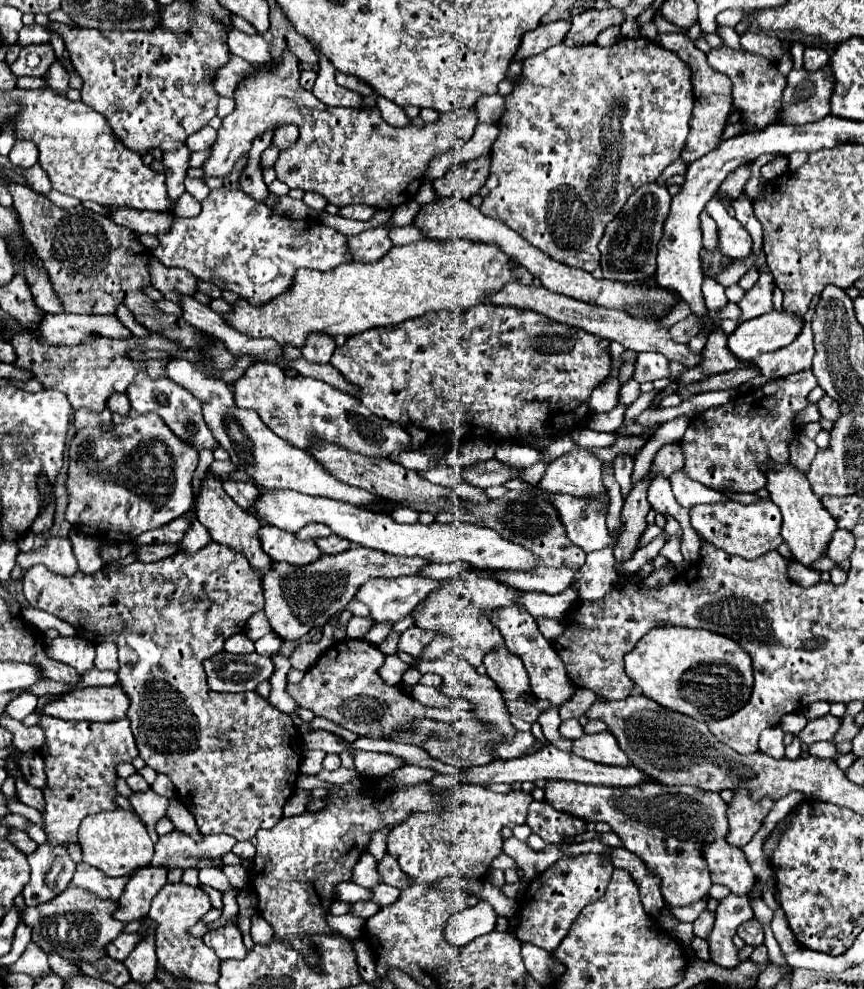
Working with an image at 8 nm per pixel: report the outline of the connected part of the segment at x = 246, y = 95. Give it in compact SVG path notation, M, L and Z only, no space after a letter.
M285 51L277 65L255 67L237 85L233 95L235 111L223 119L211 157L203 165L203 177L227 177L235 161L251 149L257 135L293 123L299 127L299 139L289 149L283 149L273 165L279 181L289 189L315 191L337 207L365 203L375 209L395 209L415 197L427 163L443 151L463 147L477 125L477 113L461 109L459 113L445 113L437 123L421 129L415 125L395 129L379 117L377 109L345 109L321 103L299 85L299 75L299 59Z

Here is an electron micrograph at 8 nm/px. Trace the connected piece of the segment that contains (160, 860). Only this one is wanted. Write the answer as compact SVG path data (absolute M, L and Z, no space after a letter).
M173 829L171 833L159 837L155 843L155 855L149 861L149 867L171 869L205 869L205 867L223 867L223 855L227 855L237 841L227 835L205 835L201 841L185 835L183 831Z

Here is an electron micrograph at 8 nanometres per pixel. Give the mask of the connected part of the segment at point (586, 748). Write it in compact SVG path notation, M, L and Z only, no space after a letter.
M609 731L595 733L595 735L583 735L575 739L571 751L577 757L583 757L599 765L627 765L629 763L627 755L619 749L615 737Z

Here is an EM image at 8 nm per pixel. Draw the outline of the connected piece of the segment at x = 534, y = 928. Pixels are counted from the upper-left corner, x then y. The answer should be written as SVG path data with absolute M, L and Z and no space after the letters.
M597 853L561 857L525 891L525 899L521 901L519 921L515 925L513 935L521 943L533 943L545 951L555 951L567 935L571 919L575 919L585 905L597 901L603 895L605 887L611 881L613 869L615 867L611 867L611 861L605 855Z

